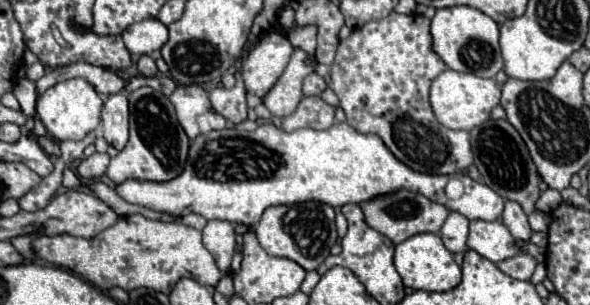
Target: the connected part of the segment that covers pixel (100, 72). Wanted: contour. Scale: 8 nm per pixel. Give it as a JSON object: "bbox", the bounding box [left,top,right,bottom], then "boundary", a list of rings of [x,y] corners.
{"bbox":[36,62,126,96],"boundary":[[[74,62],[74,64],[54,68],[48,74],[44,74],[36,82],[38,94],[42,94],[42,90],[46,90],[46,88],[58,84],[58,82],[70,80],[70,78],[84,78],[86,82],[90,82],[94,86],[94,90],[100,96],[110,96],[110,94],[116,94],[116,92],[124,92],[124,88],[126,88],[126,80],[120,78],[116,72],[112,72],[108,68],[102,68],[102,66],[92,66],[88,62]]]}

